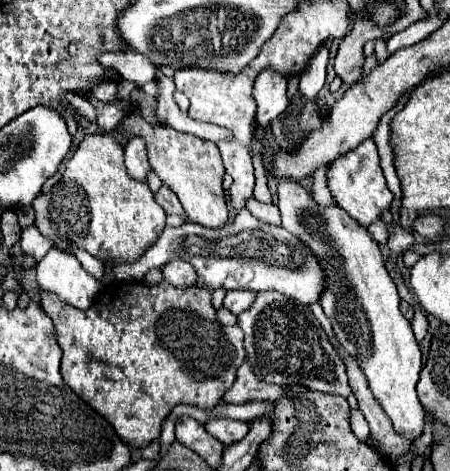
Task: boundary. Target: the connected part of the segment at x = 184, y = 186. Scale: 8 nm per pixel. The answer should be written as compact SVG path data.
M130 110L124 116L124 120L120 122L120 128L124 128L122 134L126 138L142 136L146 140L152 170L178 196L180 204L186 210L188 222L194 222L194 224L200 224L206 228L222 228L230 222L226 200L224 200L224 190L222 190L224 166L222 166L222 158L220 158L214 142L200 140L192 134L176 132L168 126L150 126L140 116L138 110Z

